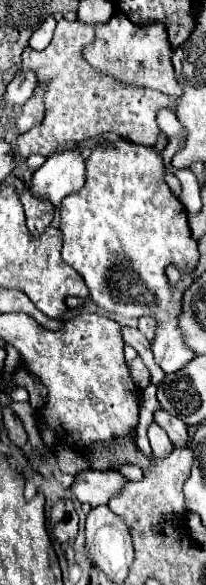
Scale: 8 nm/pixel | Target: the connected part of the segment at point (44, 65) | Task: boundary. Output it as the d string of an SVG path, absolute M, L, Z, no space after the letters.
M60 20L50 46L42 52L26 48L22 52L20 72L36 72L38 86L44 88L44 120L30 128L26 134L18 136L16 152L20 158L30 154L40 154L44 158L58 152L66 142L82 142L106 132L114 132L124 140L142 146L154 146L160 138L160 128L156 124L156 114L162 108L176 112L176 100L142 88L124 88L114 78L96 72L84 58L82 50L94 42L94 28L78 20Z

